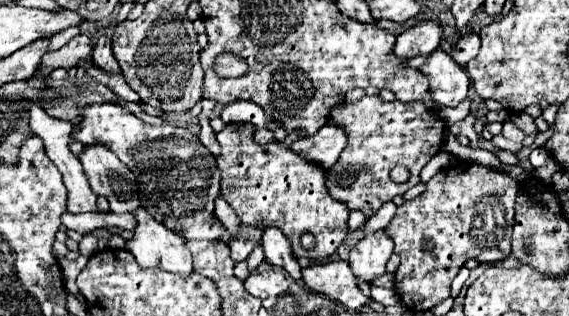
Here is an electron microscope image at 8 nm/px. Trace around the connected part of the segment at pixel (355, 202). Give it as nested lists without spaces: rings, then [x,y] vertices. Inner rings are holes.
[[[363,98],[353,104],[341,104],[331,110],[329,122],[343,126],[343,130],[349,136],[349,142],[345,150],[341,152],[335,166],[329,170],[327,188],[329,194],[341,202],[345,202],[349,208],[361,210],[367,218],[379,210],[379,206],[387,200],[393,200],[397,194],[405,194],[411,186],[419,184],[419,172],[421,168],[441,150],[443,142],[443,120],[439,114],[433,114],[429,110],[429,132],[427,132],[427,114],[425,108],[417,110],[419,106],[403,106],[403,102],[383,102],[381,98],[369,98],[363,104]],[[429,138],[429,150],[423,150],[423,144],[427,144]],[[395,166],[407,166],[409,168],[409,180],[403,184],[393,182],[389,172]]]

